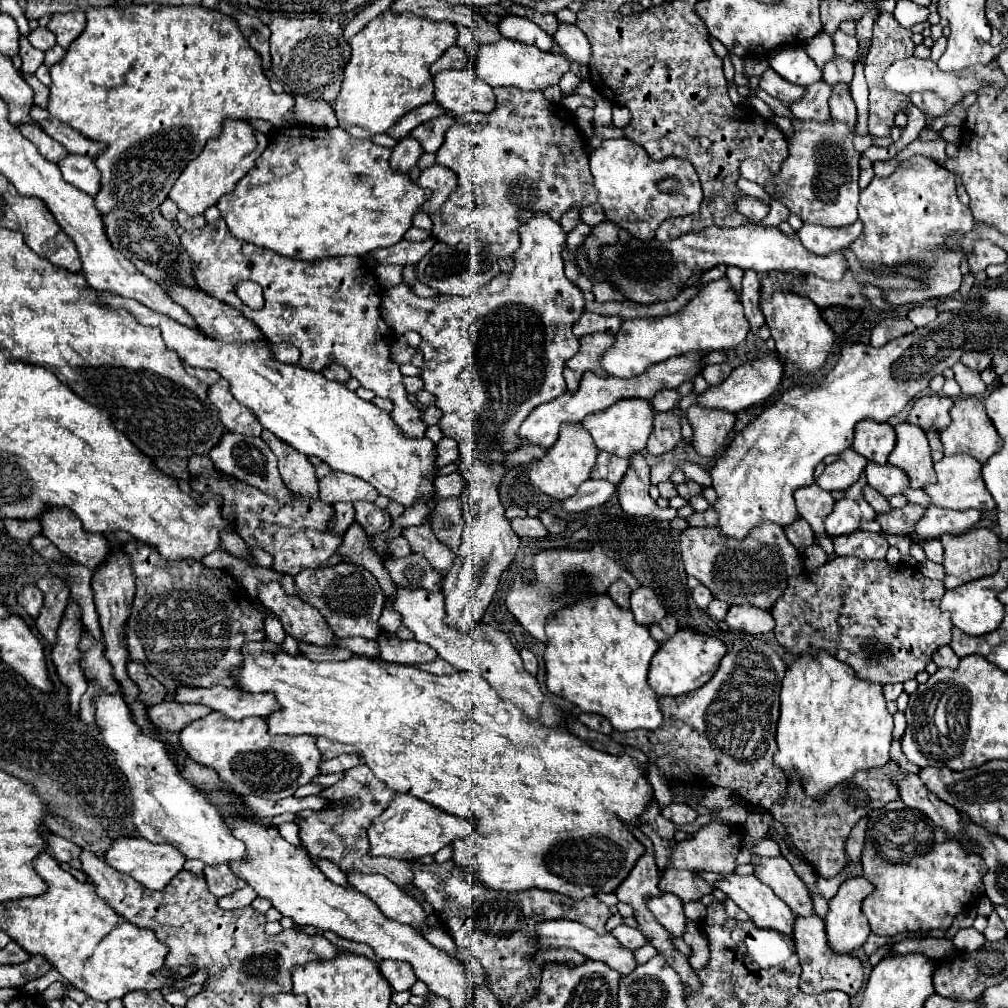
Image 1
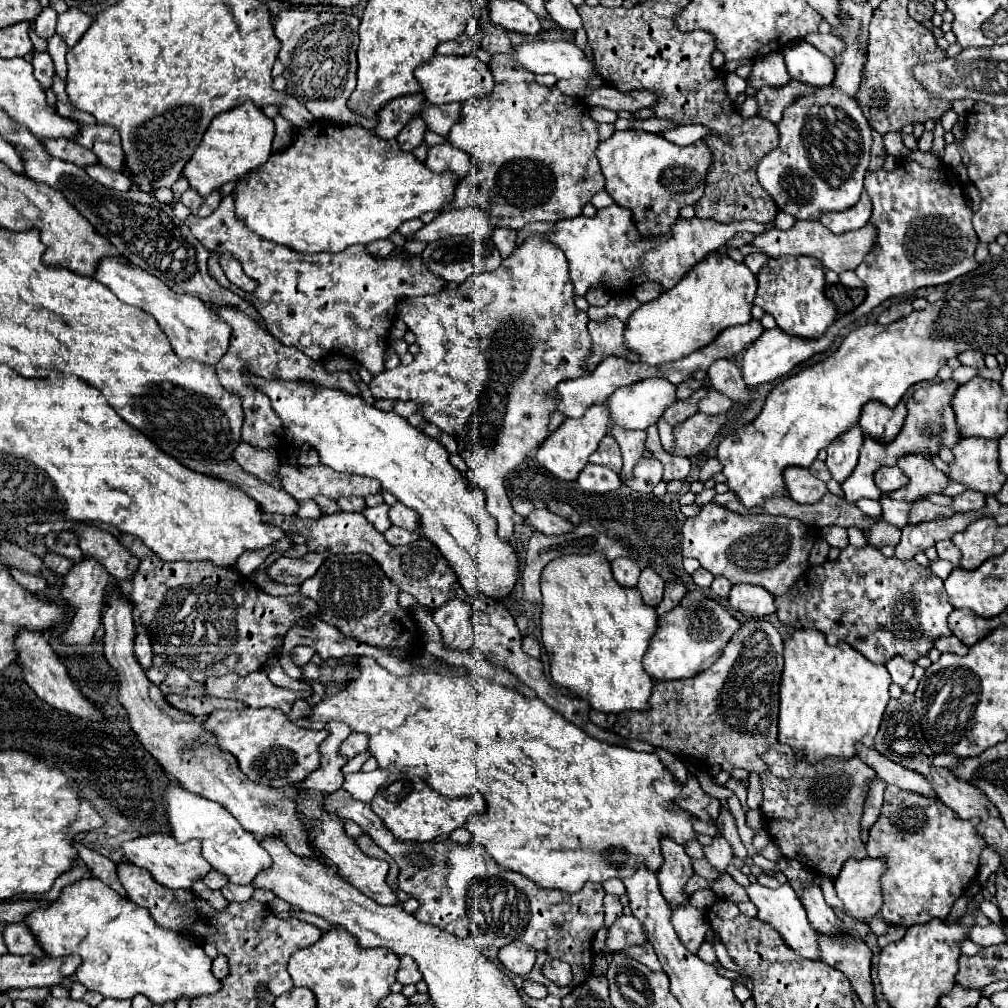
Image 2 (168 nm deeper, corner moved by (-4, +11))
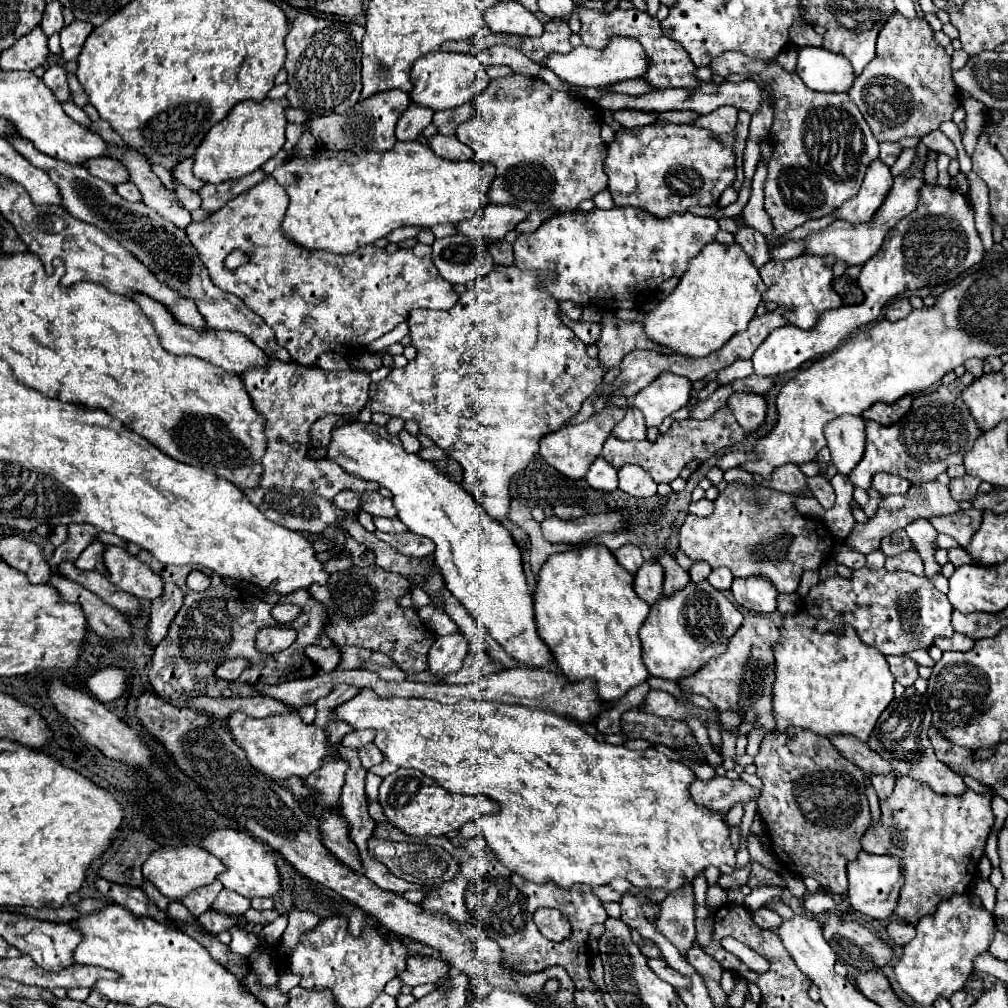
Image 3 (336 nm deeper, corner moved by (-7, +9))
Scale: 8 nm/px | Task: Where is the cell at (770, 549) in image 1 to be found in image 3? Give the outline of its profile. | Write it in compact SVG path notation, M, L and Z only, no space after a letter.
M732 482L716 498L712 516L686 516L680 528L680 548L692 562L704 560L712 568L726 566L740 578L762 574L774 582L778 592L796 592L798 578L806 570L818 570L832 548L830 530L822 520L802 516L794 506L796 498L798 494L774 492L764 486L752 490L742 482Z

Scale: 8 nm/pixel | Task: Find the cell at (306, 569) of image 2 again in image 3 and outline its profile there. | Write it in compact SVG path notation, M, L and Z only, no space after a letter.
M332 558L332 560L328 560L326 564L324 564L324 570L328 572L328 574L334 574L334 572L344 572L344 570L348 570L352 566L352 560L350 558Z

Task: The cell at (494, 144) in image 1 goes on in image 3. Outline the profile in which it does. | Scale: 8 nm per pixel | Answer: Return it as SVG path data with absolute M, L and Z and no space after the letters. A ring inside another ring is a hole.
M512 74L492 80L474 102L478 116L460 126L456 136L474 150L478 160L496 166L496 180L490 188L492 204L512 204L526 212L556 210L564 214L574 212L582 200L606 190L602 170L606 144L600 138L602 116L590 100L576 100L570 92L552 90L542 80ZM516 88L526 90L518 90L522 92L518 96L514 94Z

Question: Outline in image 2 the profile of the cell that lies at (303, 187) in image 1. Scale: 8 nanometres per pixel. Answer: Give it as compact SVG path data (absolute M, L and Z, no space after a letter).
M311 124L309 128L301 128L299 130L299 136L295 138L295 142L283 150L283 152L275 152L271 154L271 158L257 170L249 172L237 186L235 190L231 192L233 200L235 200L235 214L237 218L249 228L253 230L255 234L271 240L271 242L277 242L277 244L283 244L283 246L289 246L297 252L307 252L307 254L315 254L315 252L341 252L353 244L371 244L375 240L381 240L381 238L389 238L403 222L407 220L413 220L413 218L419 218L423 212L439 212L451 198L453 198L453 192L455 192L455 184L457 180L453 180L453 176L449 176L449 172L443 172L443 174L433 174L429 172L429 168L425 168L425 164L421 164L413 154L409 152L401 152L399 144L395 140L381 140L377 138L371 130L365 130L363 126L359 124L347 124L347 126L335 126L335 124Z

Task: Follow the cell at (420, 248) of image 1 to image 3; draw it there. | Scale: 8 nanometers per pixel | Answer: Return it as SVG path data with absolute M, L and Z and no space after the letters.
M490 204L480 216L460 222L456 224L456 228L458 228L458 234L464 234L476 240L496 242L496 240L502 240L510 230L514 230L524 218L526 218L526 212L520 208Z

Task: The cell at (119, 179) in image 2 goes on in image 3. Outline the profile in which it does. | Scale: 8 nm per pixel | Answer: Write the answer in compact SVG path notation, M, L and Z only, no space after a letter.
M124 182L124 184L116 186L116 192L118 192L122 198L128 198L130 202L140 202L140 200L142 200L138 188L136 188L132 182Z

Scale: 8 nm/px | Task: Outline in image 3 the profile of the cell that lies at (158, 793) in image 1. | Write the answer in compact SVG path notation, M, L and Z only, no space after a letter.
M216 830L210 834L210 838L204 838L202 846L226 864L226 872L218 878L226 890L234 890L246 898L272 898L280 890L280 874L272 850L266 844L254 840L250 834L236 830Z

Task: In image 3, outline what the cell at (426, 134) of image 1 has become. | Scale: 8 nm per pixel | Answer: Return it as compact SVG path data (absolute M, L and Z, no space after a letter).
M468 102L468 104L456 106L452 110L434 112L434 126L438 128L440 134L452 136L460 124L472 120L474 116L476 116L476 106L474 106L474 102Z

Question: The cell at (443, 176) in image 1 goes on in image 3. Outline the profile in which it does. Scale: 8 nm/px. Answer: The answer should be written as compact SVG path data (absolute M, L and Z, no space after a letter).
M436 134L428 140L428 146L442 158L446 160L468 160L468 158L474 158L472 154L472 148L462 144L456 136L442 136L442 134Z

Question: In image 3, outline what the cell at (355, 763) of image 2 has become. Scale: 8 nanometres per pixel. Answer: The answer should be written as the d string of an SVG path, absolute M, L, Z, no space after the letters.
M366 744L360 748L360 760L362 760L362 766L366 770L370 770L374 764L380 764L384 760L384 756L374 744Z

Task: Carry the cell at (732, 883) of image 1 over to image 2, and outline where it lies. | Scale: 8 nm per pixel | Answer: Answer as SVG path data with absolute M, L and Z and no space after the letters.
M753 882L749 884L747 888L747 894L749 894L749 900L757 906L757 918L765 920L767 924L771 924L775 930L779 930L779 934L783 936L783 940L797 952L801 954L803 958L809 958L809 960L819 960L819 952L817 952L817 942L815 942L815 930L811 928L807 916L805 916L805 910L801 908L801 900L797 898L795 890L789 886L789 882L777 886L777 888L769 888L769 886L763 886L759 882Z

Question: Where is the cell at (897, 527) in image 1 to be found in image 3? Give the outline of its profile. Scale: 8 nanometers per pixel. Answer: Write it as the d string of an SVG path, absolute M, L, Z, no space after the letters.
M970 508L960 514L950 514L944 518L932 518L932 526L942 534L952 536L960 544L960 548L968 548L980 524L982 524L982 512L976 508Z

